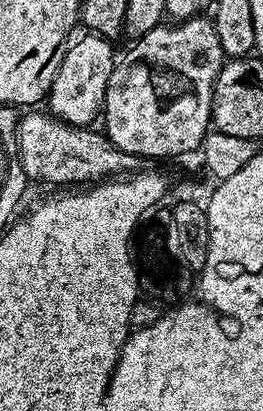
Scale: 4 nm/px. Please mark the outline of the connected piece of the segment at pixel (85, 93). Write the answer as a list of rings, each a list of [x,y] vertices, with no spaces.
[[[104,35],[87,36],[81,41],[73,40],[63,50],[52,86],[48,88],[47,112],[57,121],[64,121],[67,125],[88,127],[93,124],[92,120],[96,116],[96,120],[101,116],[108,80],[112,78],[114,60],[112,61],[112,45],[108,42],[111,40]]]

